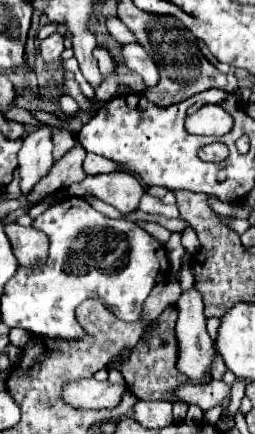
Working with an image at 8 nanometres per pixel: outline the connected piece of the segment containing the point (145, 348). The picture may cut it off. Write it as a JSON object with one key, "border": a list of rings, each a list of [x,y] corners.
{"border":[[[176,306],[166,308],[156,320],[158,326],[154,328],[154,336],[142,338],[142,342],[138,342],[138,346],[132,348],[130,360],[126,364],[122,364],[122,376],[126,380],[126,386],[138,400],[178,402],[178,398],[176,398],[178,386],[182,386],[182,384],[202,384],[202,382],[190,382],[176,368],[176,362],[178,362],[178,342],[176,342],[176,334],[174,334],[176,318],[178,318]]]}

